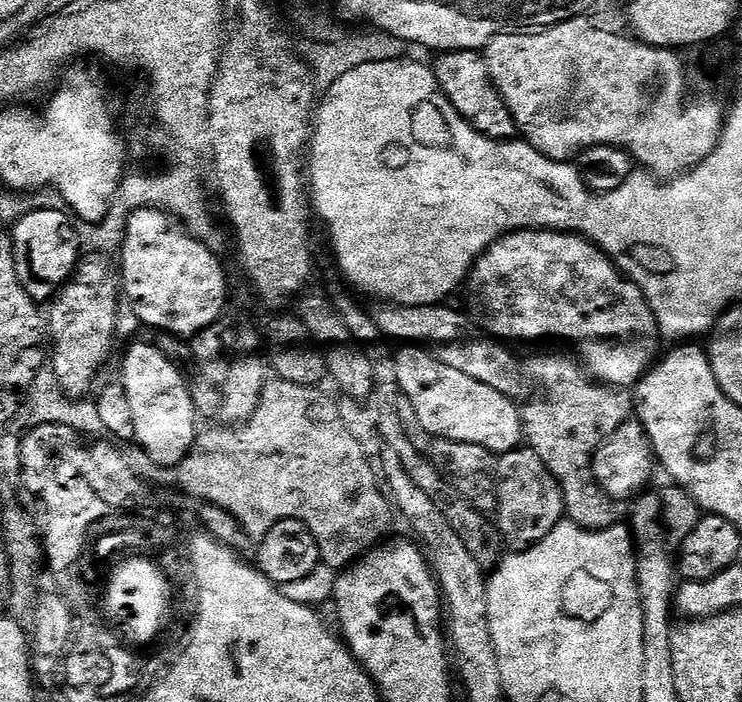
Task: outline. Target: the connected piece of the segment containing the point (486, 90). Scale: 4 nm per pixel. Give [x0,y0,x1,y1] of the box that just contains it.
[434,52,517,140]

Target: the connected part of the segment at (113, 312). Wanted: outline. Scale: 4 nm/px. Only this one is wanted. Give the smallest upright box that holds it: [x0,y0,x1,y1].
[50,254,122,400]

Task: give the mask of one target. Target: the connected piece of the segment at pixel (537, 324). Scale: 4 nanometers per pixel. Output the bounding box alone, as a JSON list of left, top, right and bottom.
[466,228,662,390]

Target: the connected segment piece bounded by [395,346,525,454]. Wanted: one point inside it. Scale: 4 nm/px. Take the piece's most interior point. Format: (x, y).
(451, 406)

